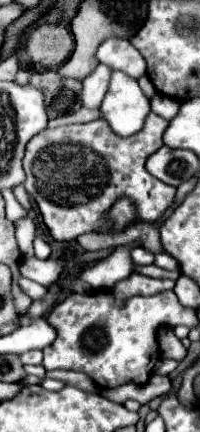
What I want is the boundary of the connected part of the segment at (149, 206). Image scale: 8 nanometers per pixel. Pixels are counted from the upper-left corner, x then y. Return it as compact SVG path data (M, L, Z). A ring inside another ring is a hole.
M150 113L144 121L144 127L130 137L118 137L104 119L94 119L94 121L82 123L82 125L44 129L38 137L30 139L28 147L26 147L26 155L24 155L26 191L38 203L38 209L42 213L46 227L50 229L50 235L56 241L74 241L82 233L102 229L104 227L104 213L122 195L130 197L136 203L140 221L148 221L148 223L158 221L164 215L164 211L172 207L176 189L158 181L156 177L152 177L146 171L144 163L154 151L158 151L164 145L162 133L164 133L166 125L168 125L166 119Z

